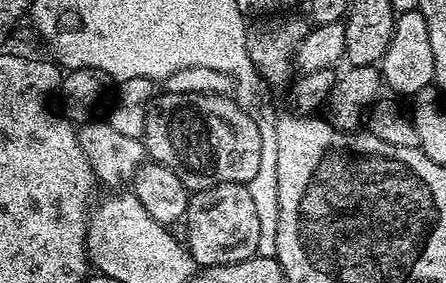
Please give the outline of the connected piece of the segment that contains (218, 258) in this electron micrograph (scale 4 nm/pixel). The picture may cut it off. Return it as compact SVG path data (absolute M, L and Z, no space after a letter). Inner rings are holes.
M226 183L195 190L188 199L187 225L186 247L197 266L242 263L242 259L257 256L258 214L247 185Z

